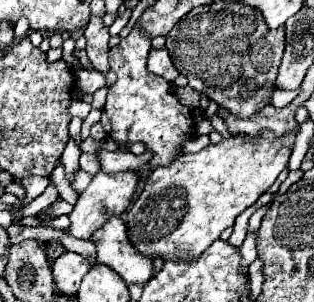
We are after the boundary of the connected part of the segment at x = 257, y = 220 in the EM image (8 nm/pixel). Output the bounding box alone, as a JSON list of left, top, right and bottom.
[248,204,270,232]

